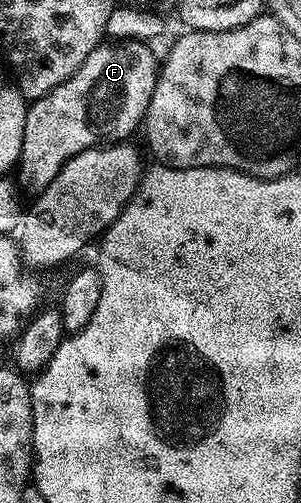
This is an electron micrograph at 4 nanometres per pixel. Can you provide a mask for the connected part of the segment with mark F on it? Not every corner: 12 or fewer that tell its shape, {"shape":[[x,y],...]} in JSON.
{"shape":[[100,44],[25,116],[18,189],[132,136],[160,63]]}

